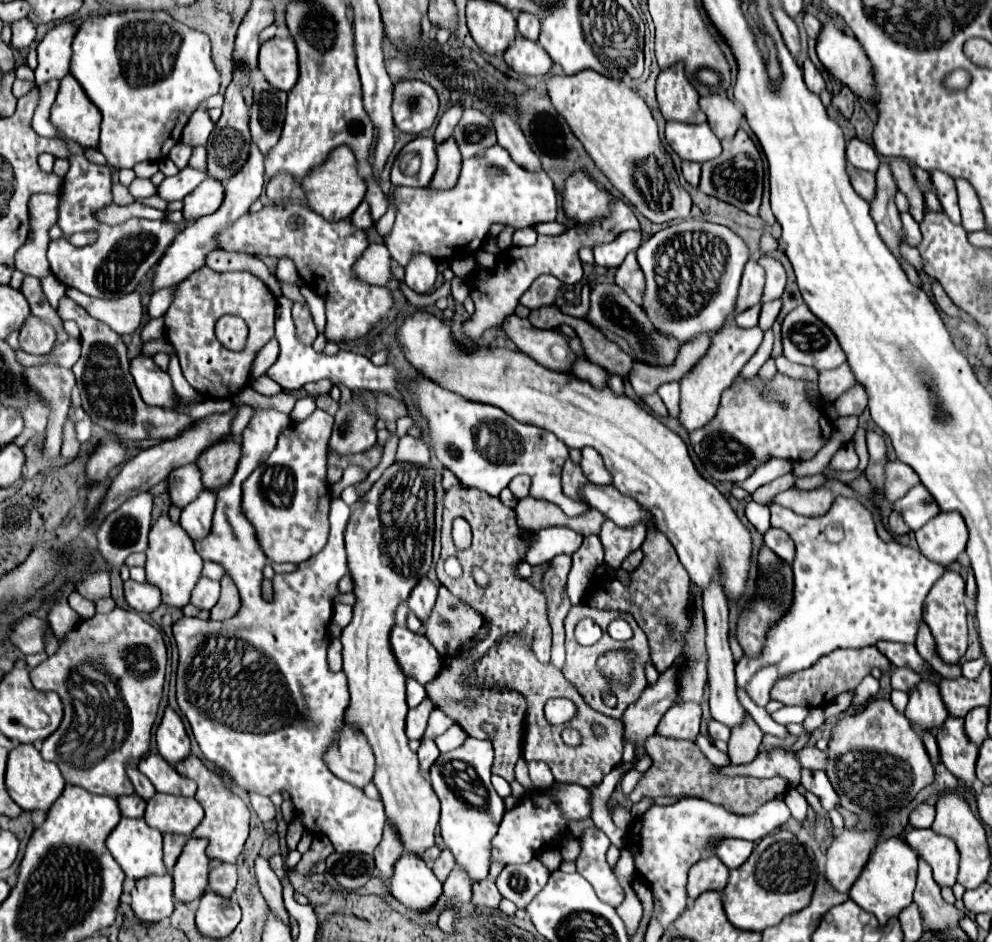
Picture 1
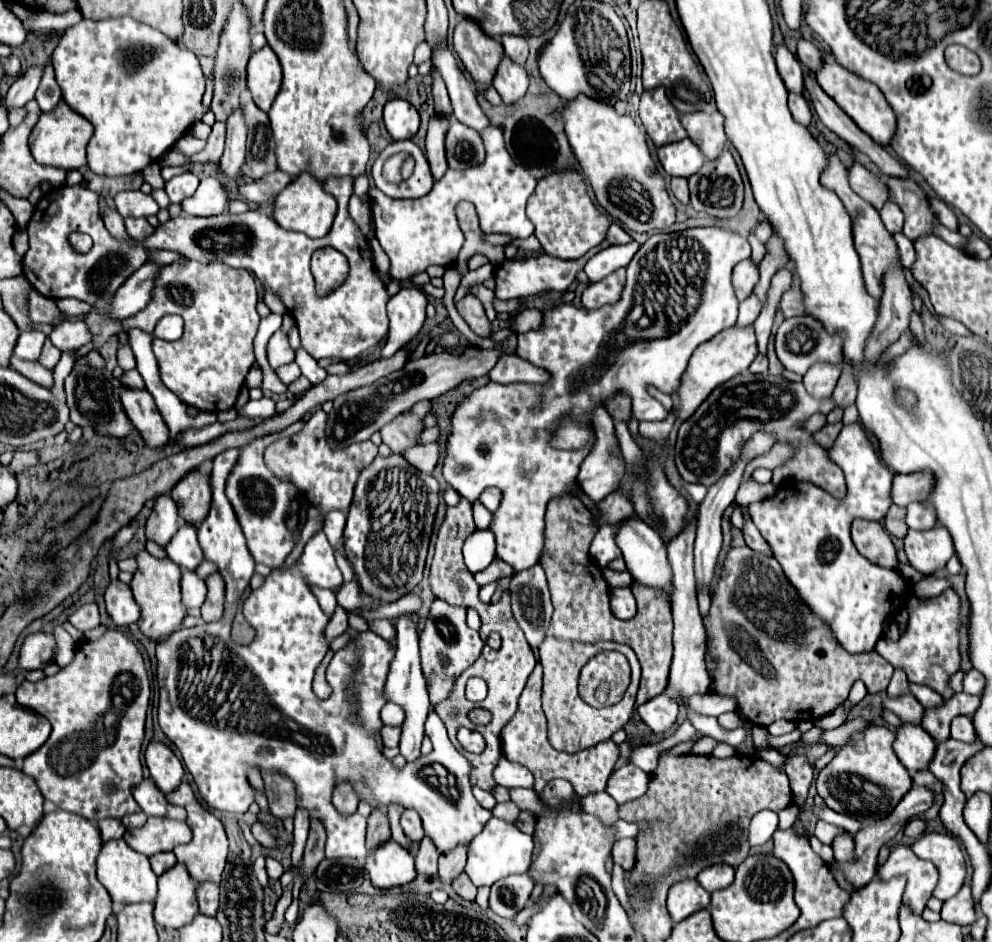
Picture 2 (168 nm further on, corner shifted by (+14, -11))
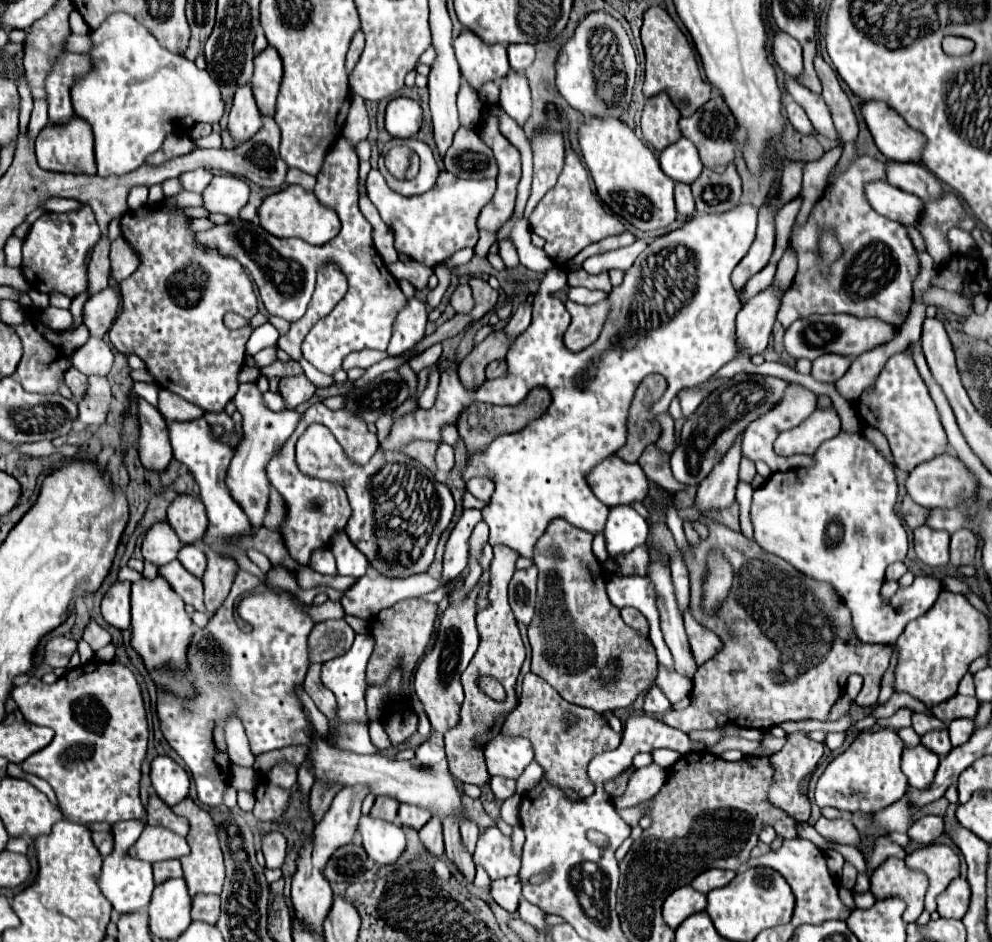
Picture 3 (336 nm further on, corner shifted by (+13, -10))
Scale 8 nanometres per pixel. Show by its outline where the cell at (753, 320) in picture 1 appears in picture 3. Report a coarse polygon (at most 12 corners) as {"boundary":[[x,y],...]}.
{"boundary":[[767,263],[763,271],[755,273],[747,281],[743,303],[749,297],[769,287],[777,263]]}

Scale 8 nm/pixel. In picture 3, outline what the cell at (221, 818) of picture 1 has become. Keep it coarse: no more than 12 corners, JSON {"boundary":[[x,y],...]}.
{"boundary":[[189,797],[173,807],[191,823],[181,857],[189,895],[221,893],[217,829]]}

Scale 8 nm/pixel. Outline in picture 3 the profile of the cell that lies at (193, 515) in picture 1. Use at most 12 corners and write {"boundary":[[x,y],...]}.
{"boundary":[[199,545],[181,547],[177,559],[189,573],[205,573]]}

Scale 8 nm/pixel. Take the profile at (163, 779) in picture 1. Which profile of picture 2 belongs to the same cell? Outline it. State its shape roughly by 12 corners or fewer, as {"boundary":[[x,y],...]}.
{"boundary":[[150,778],[132,794],[146,816],[186,818],[172,806]]}

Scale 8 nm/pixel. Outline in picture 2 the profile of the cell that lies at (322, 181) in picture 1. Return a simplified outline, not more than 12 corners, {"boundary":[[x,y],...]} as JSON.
{"boundary":[[302,172],[276,196],[274,220],[322,238],[338,202]]}

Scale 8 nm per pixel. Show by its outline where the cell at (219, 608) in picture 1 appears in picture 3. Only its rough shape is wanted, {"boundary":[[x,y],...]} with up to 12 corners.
{"boundary":[[203,545],[205,607],[213,615],[229,595],[235,559]]}

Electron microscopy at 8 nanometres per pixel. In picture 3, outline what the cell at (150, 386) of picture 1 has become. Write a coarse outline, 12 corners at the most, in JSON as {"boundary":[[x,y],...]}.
{"boundary":[[139,399],[139,457],[163,473],[173,459],[167,423]]}

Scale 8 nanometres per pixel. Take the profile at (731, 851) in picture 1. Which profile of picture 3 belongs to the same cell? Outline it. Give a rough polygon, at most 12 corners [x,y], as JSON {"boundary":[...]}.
{"boundary":[[709,869],[691,881],[699,893],[725,887],[735,871]]}

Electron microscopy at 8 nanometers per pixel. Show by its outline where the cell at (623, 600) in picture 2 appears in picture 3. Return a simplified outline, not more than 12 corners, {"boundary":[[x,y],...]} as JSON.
{"boundary":[[623,607],[623,621],[649,637],[649,621],[633,607]]}

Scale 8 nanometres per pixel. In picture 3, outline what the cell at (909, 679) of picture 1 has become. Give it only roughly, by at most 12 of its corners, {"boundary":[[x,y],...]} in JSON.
{"boundary":[[923,713],[913,715],[913,729],[917,735],[927,731],[947,729],[947,723]]}

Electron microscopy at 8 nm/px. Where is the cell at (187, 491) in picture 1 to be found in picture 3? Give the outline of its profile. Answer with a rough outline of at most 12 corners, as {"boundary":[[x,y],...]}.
{"boundary":[[155,523],[141,545],[157,567],[177,559],[181,541],[169,523]]}

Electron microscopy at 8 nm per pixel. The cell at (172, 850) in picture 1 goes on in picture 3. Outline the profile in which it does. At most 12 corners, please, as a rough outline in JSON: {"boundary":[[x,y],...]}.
{"boundary":[[177,859],[153,863],[157,885],[183,877]]}

